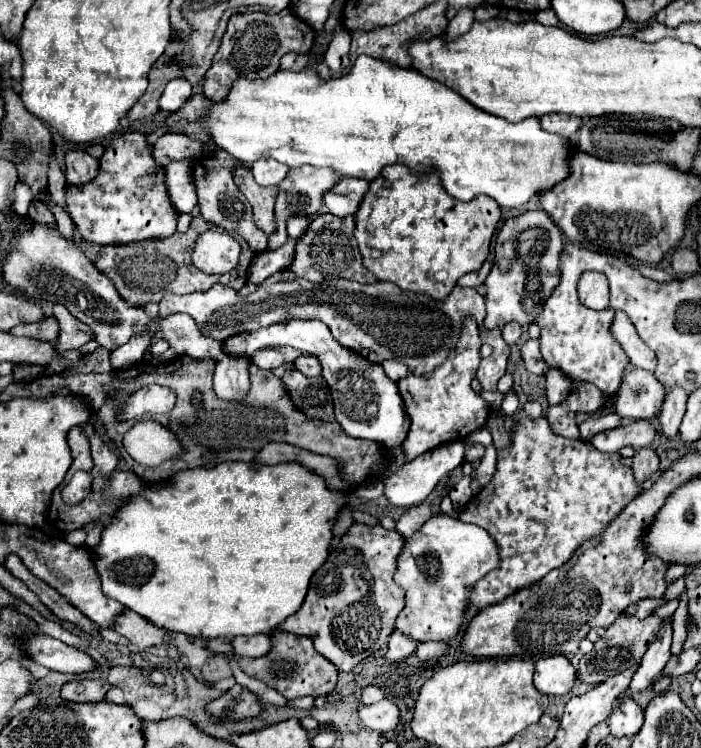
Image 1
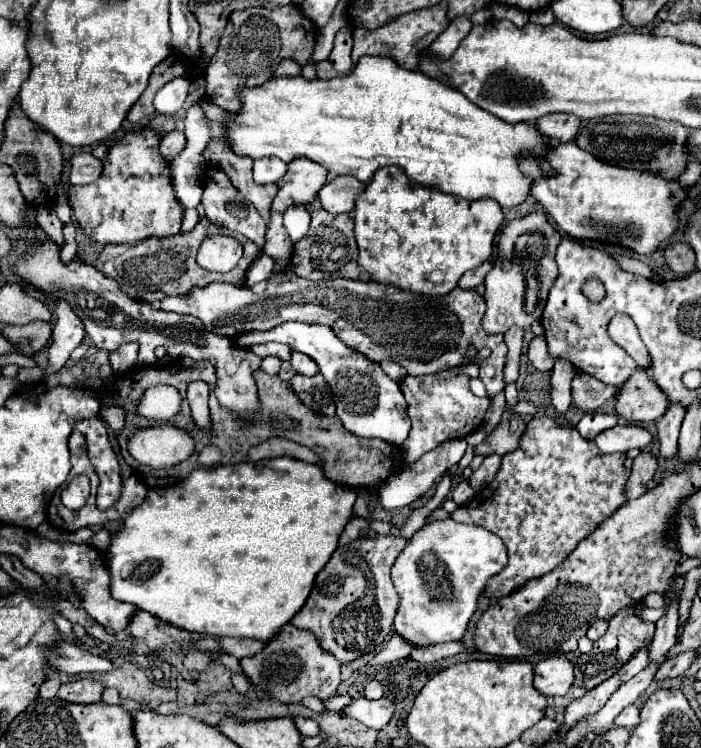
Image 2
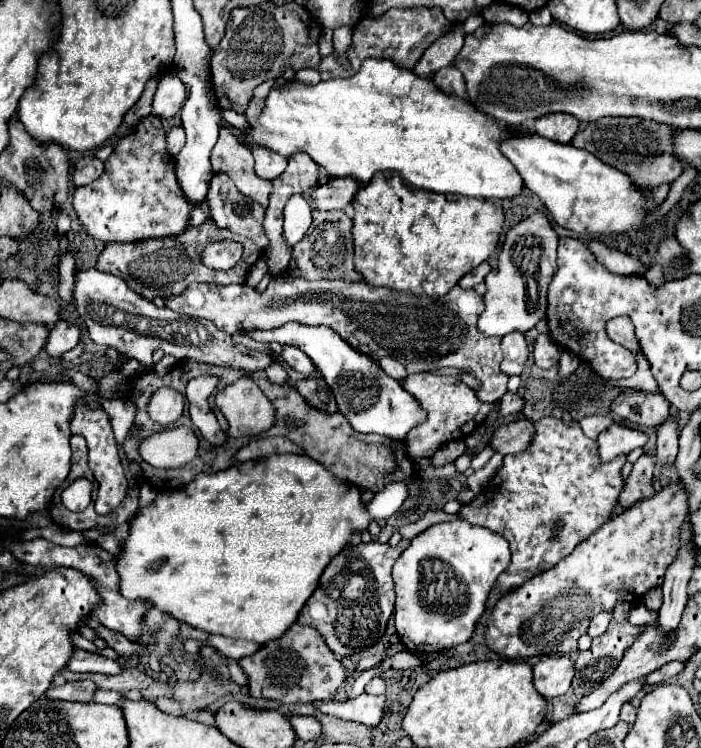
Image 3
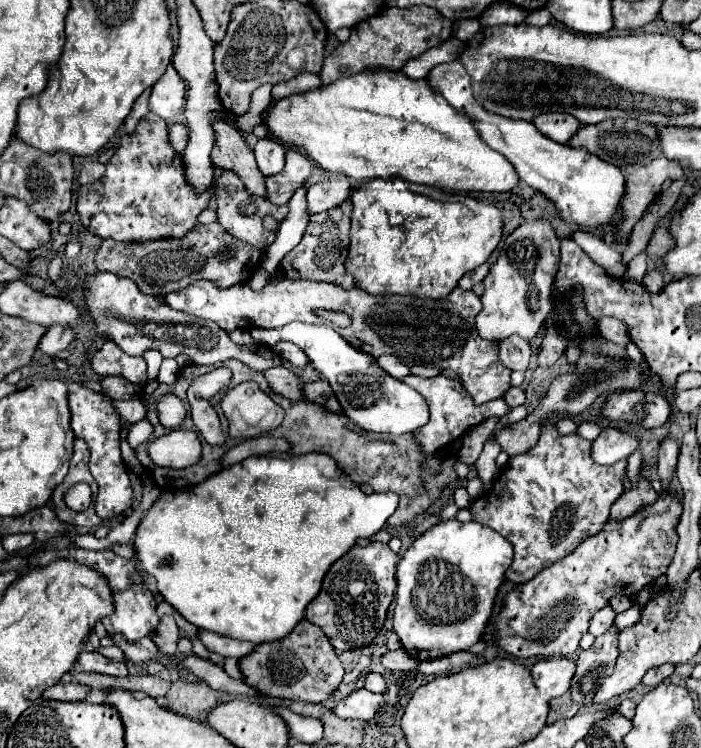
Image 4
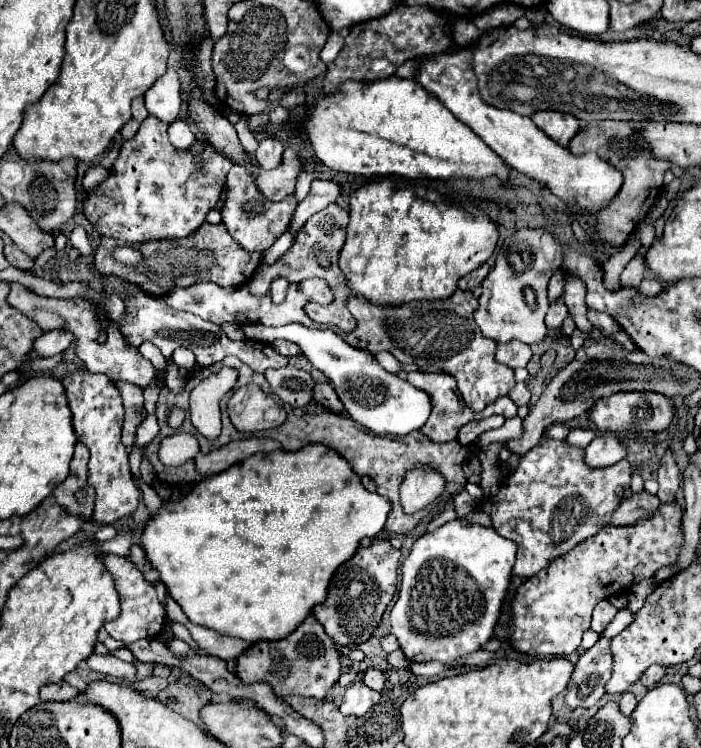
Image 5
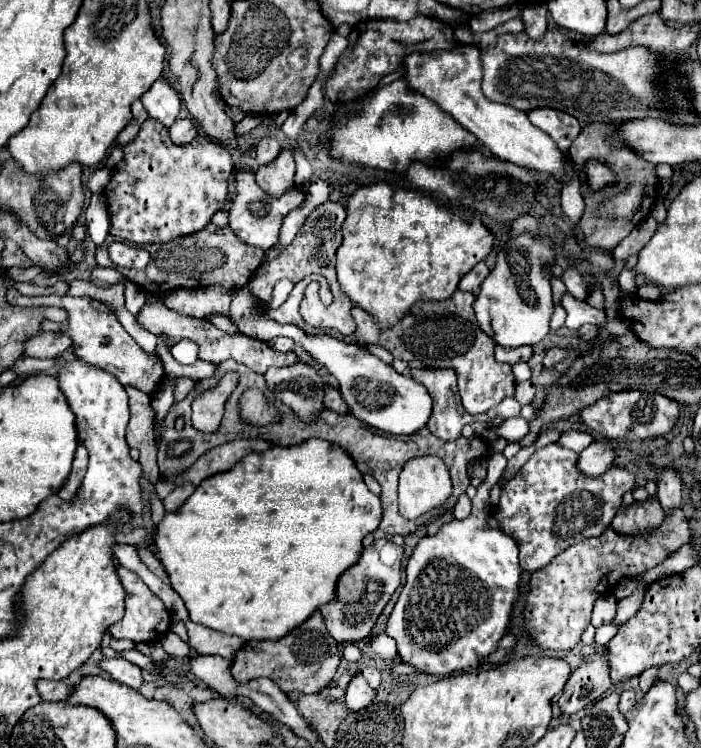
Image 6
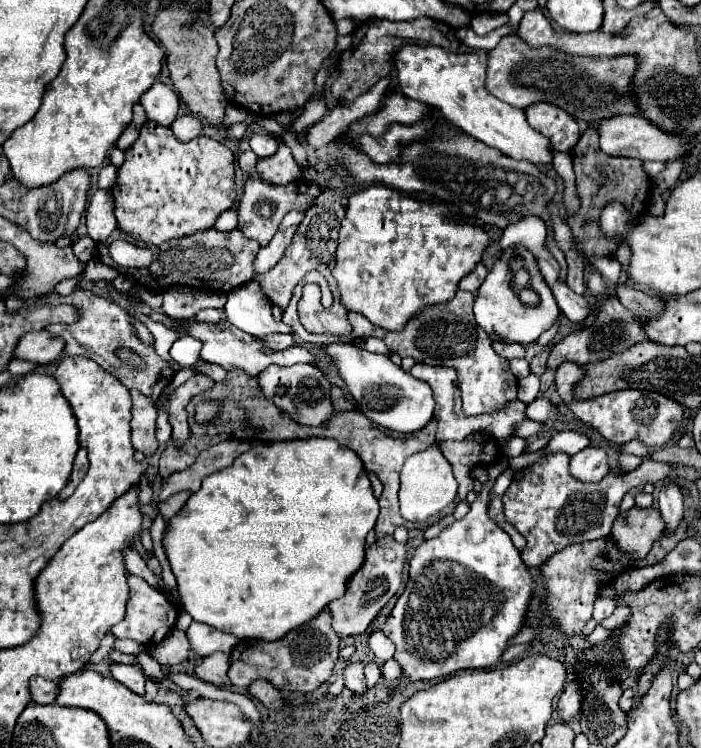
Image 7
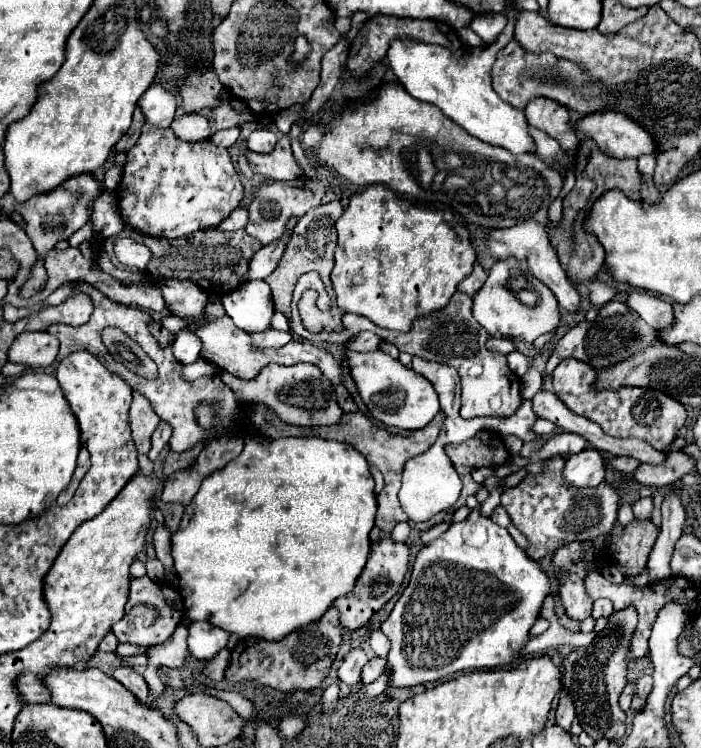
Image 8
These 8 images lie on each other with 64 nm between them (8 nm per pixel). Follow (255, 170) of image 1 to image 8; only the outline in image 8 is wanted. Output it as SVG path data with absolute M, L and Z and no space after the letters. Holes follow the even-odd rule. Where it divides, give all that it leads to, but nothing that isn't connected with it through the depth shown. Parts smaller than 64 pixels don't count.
M258 128L258 130L254 130L254 132L248 136L248 148L250 148L252 152L266 154L266 152L270 152L270 150L274 148L276 140L278 140L278 138L276 138L274 130L270 130L270 128Z

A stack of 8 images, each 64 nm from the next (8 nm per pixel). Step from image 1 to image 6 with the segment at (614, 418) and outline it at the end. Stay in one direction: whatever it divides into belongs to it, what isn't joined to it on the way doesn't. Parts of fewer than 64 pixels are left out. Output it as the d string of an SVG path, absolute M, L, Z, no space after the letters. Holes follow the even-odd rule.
M568 430L568 432L562 432L560 434L560 440L558 444L562 448L568 448L568 450L574 450L574 452L582 452L594 438L588 434L588 432L576 432L576 430Z

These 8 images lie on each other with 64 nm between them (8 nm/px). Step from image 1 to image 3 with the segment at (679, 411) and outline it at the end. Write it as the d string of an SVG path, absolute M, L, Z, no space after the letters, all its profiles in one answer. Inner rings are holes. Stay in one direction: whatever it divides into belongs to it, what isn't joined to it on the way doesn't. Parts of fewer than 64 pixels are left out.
M668 418L662 426L658 426L658 460L664 466L672 466L678 456L678 430L676 420Z

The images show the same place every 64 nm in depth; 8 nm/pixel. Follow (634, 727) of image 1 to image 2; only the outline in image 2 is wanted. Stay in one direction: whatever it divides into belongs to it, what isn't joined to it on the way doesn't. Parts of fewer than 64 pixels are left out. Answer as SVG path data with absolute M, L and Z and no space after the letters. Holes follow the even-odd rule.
M626 706L626 708L620 712L620 716L614 720L614 724L632 730L632 728L638 724L638 720L640 720L640 718L638 718L638 708L636 708L636 706Z

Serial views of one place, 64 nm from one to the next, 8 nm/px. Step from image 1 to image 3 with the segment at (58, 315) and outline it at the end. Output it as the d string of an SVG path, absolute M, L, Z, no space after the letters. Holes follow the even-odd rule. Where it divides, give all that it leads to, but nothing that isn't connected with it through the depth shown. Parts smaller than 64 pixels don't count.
M64 318L60 320L60 324L54 324L50 328L48 340L44 350L52 356L52 358L60 358L64 352L72 350L80 340L80 328L72 318Z

